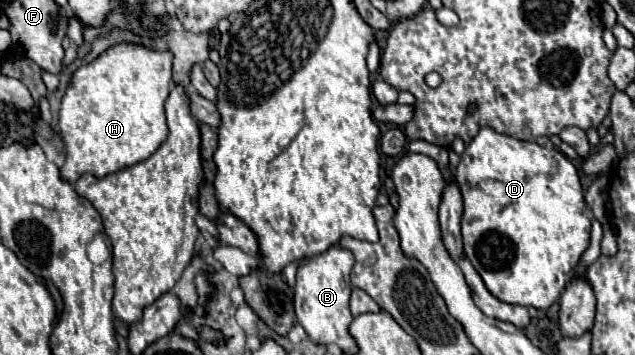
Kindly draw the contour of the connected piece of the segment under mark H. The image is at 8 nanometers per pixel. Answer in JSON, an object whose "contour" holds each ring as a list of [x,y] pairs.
{"contour":[[[115,44],[99,54],[91,64],[79,66],[65,90],[63,104],[59,110],[59,132],[65,142],[67,160],[61,168],[61,176],[67,182],[75,182],[81,174],[105,176],[117,172],[125,166],[141,162],[149,158],[159,144],[167,138],[167,124],[165,124],[165,98],[171,88],[171,64],[173,52],[153,50],[143,44]]]}

